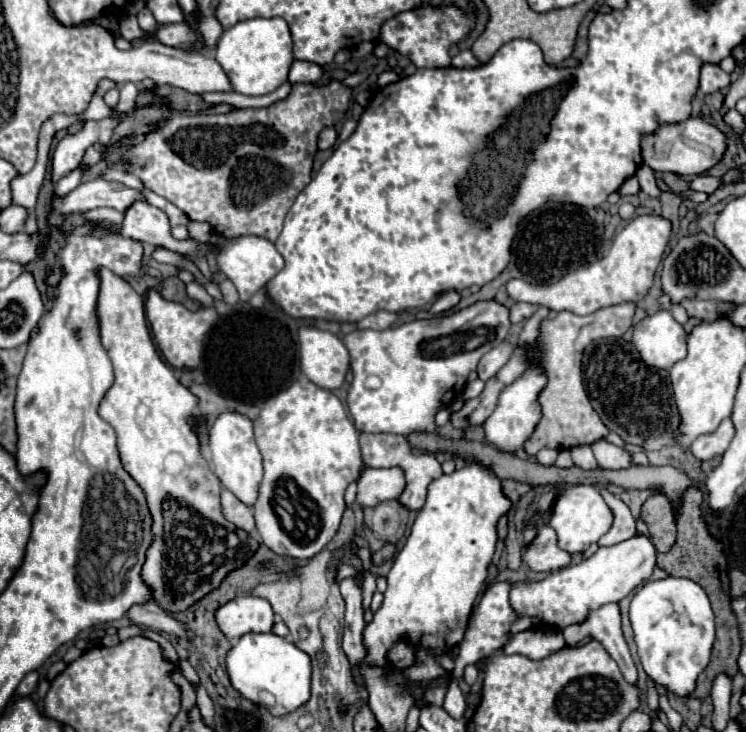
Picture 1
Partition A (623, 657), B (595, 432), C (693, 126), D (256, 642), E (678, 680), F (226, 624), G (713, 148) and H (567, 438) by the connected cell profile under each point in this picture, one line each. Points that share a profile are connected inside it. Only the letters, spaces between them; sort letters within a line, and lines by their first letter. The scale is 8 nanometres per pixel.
A
B H
C G
D
E
F

